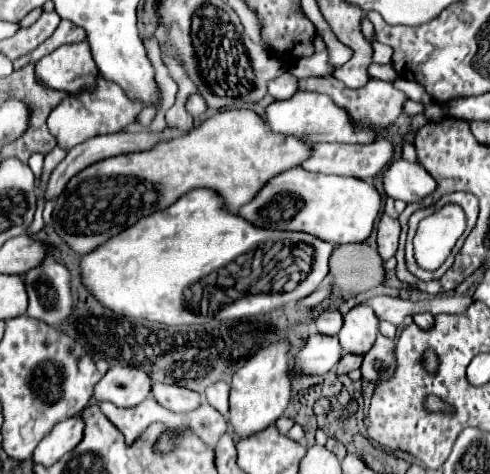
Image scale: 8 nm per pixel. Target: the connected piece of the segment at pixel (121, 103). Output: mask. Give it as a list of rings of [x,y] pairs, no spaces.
[[[100,74],[96,76],[96,86],[92,90],[80,90],[78,94],[70,94],[66,96],[48,116],[48,130],[50,134],[56,138],[56,146],[60,146],[62,150],[70,150],[94,136],[100,134],[110,134],[110,132],[120,132],[124,130],[128,124],[134,124],[138,114],[146,108],[148,104],[140,104],[140,102],[132,102],[124,90],[110,82],[104,80]]]

